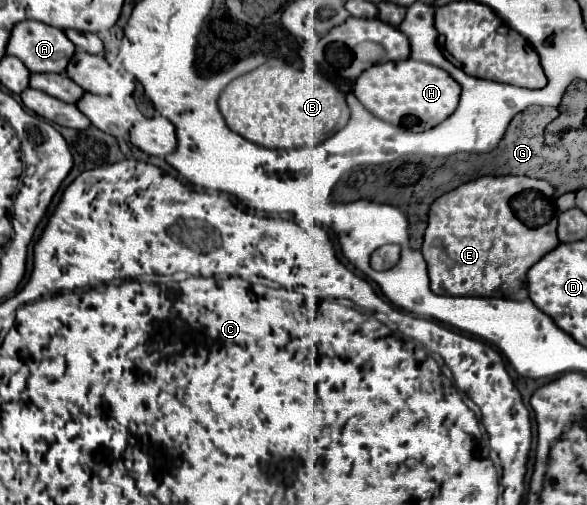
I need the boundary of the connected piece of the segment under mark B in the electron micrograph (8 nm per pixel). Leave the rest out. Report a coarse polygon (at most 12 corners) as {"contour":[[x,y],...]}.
{"contour":[[279,58],[219,96],[233,132],[311,148],[349,120],[329,78]]}

